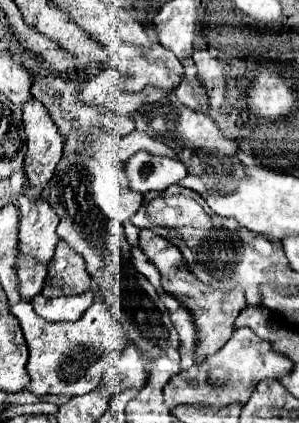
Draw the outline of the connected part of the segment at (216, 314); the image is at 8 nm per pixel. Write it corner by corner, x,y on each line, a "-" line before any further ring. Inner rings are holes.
143,228
139,232
139,248
149,258
149,262
155,264
155,268
159,270
163,290
167,294
179,298
193,312
195,324
201,330
201,334
199,334
199,350
197,350
197,362
201,362
205,356
217,352
231,338
233,322
235,322
239,310
245,306
243,288
235,286
229,292
223,292
223,290
217,290
217,288
213,288
209,284
203,284
203,282
195,280
195,276
191,274
191,270
187,270
187,264
185,264
185,258
181,254
181,250
173,242
169,242
167,238
155,234
149,228

